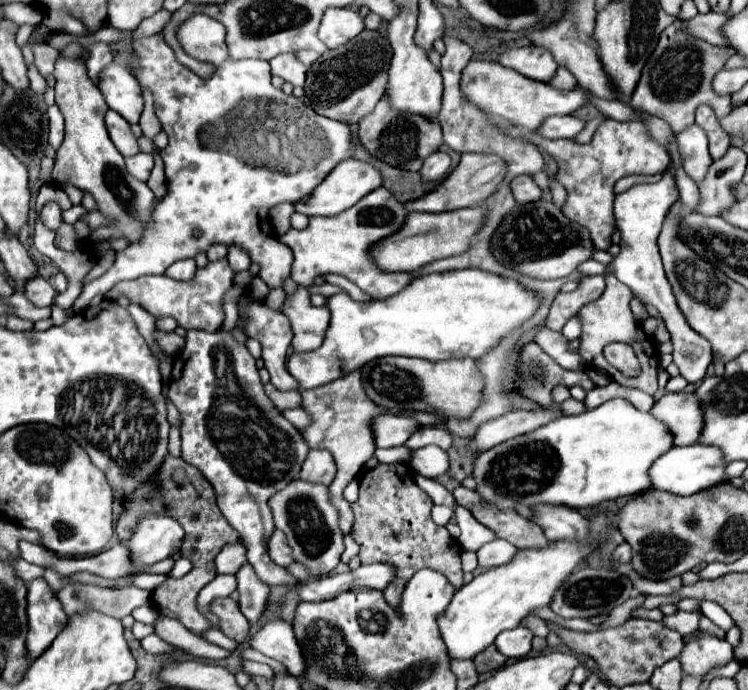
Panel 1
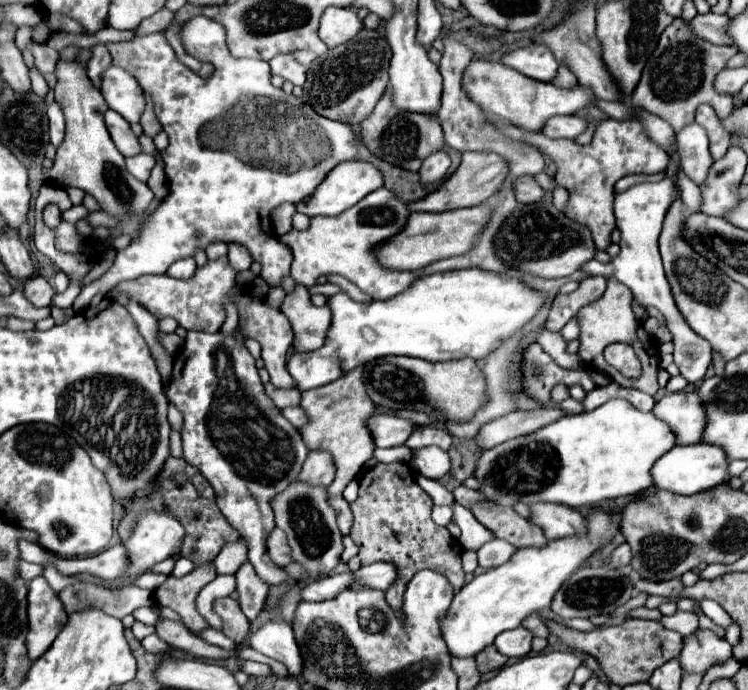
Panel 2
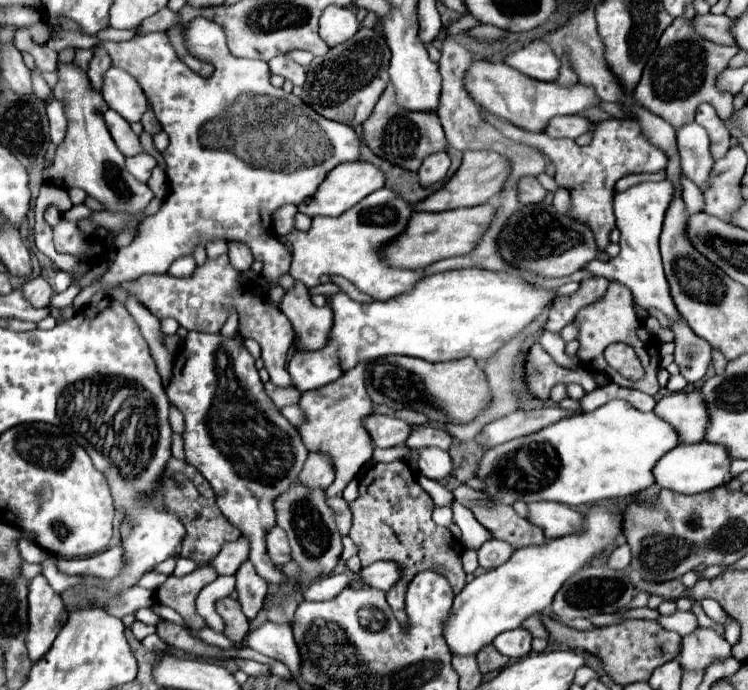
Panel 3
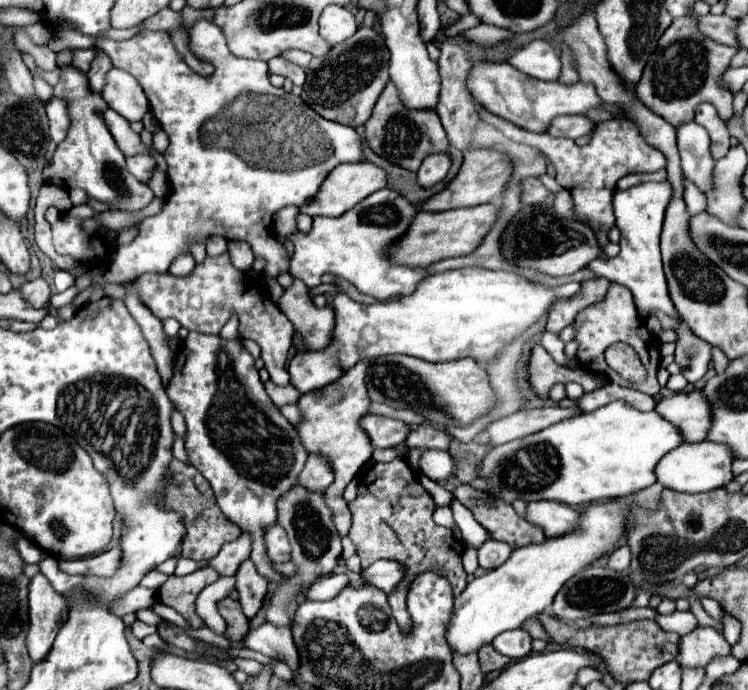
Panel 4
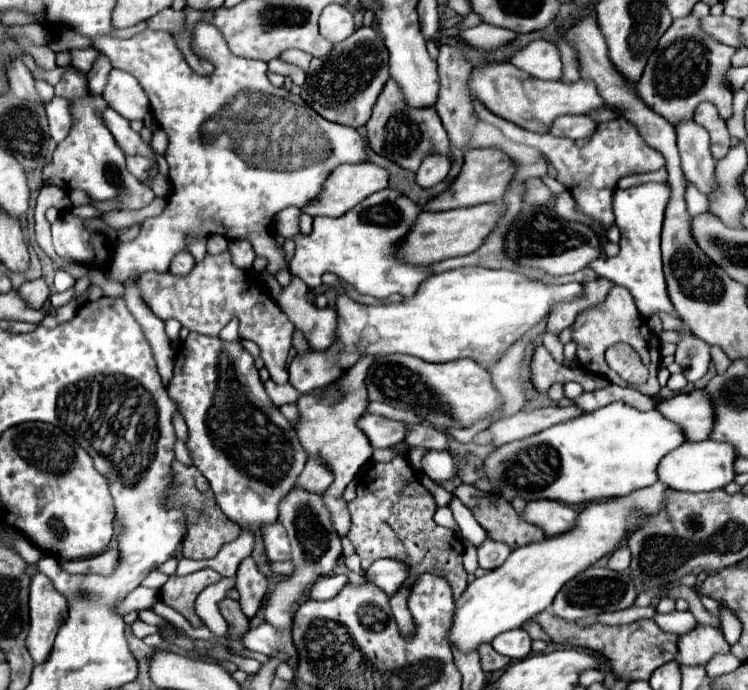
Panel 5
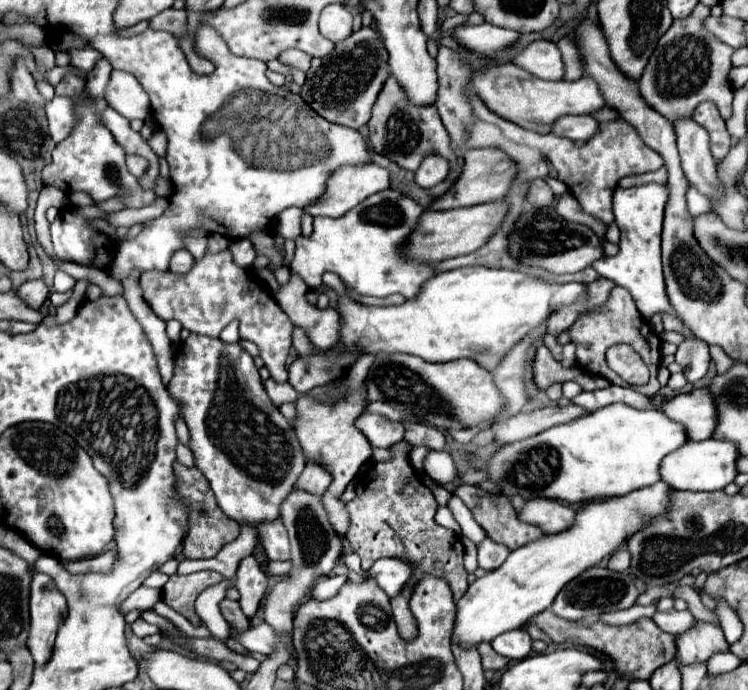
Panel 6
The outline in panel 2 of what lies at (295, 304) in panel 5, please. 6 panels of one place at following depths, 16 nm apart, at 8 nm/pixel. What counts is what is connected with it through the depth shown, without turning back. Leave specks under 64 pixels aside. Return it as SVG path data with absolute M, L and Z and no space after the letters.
M296 286L296 290L292 294L286 294L284 304L280 308L294 330L294 350L296 352L310 352L320 348L320 344L324 344L324 336L330 324L330 312L326 306L316 308L310 302L308 296L308 288L304 286Z

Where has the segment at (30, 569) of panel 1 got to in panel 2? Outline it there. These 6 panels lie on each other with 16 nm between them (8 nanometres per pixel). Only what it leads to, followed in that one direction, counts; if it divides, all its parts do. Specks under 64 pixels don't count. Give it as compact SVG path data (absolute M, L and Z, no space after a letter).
M20 560L18 562L20 566L18 566L18 576L22 576L26 582L30 582L30 580L34 580L36 576L42 576L42 566L32 566L32 564L28 564L28 562L24 562L24 560Z

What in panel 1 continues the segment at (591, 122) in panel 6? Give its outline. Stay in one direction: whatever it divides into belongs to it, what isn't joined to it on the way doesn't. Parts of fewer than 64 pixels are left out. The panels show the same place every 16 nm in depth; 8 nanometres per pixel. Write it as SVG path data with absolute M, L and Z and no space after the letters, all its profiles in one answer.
M550 116L548 120L544 120L544 124L540 124L540 128L536 130L538 136L544 138L576 138L576 134L584 128L584 122L580 118L574 116Z

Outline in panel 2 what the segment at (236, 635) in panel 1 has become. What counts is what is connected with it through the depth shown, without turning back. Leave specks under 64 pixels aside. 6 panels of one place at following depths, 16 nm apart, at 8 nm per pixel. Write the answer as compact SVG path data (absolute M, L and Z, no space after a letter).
M220 598L218 614L220 614L220 618L222 618L222 632L224 632L228 638L232 638L234 642L242 644L242 642L246 640L246 636L248 636L250 622L248 622L246 616L242 614L238 601Z

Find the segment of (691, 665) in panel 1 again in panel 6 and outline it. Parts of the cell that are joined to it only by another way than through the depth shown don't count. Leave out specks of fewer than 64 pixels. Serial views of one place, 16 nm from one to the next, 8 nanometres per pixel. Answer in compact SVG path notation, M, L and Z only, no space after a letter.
M696 622L694 628L678 636L678 654L676 658L682 664L708 662L716 652L728 652L730 646L724 640L724 634L718 626Z

